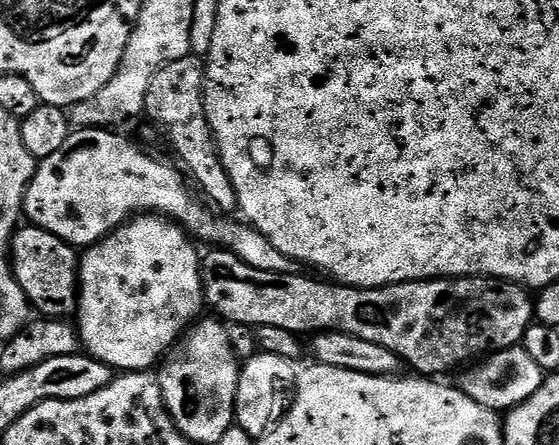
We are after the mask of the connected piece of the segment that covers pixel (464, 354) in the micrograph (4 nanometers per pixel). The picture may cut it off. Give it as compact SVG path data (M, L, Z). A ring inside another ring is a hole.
M212 250L209 256L205 255L202 260L202 271L204 274L204 298L209 309L213 308L215 315L221 321L229 325L247 324L253 329L259 330L266 326L278 326L278 330L290 330L297 334L315 334L317 332L341 332L342 334L354 334L354 338L366 338L366 342L374 342L378 346L386 346L386 350L394 350L404 359L405 365L409 369L413 368L413 373L424 378L440 378L443 372L452 372L455 368L463 369L489 354L504 351L507 348L515 348L523 341L526 330L534 322L534 300L529 289L523 284L513 284L511 280L493 280L490 276L465 276L463 278L437 278L435 280L411 280L401 284L391 284L381 288L351 288L349 284L338 284L329 282L327 279L311 280L311 275L295 276L294 274L274 274L266 270L254 270L242 258L238 258L232 252L223 250Z

